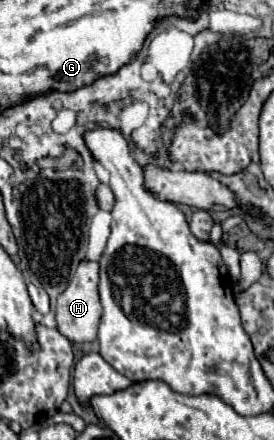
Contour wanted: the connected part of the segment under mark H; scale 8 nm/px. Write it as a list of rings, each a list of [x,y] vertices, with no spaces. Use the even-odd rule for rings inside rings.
[[[81,262],[67,290],[57,298],[57,330],[69,342],[93,342],[97,338],[97,326],[101,318],[101,302],[97,294],[99,282],[99,264],[97,262]]]

